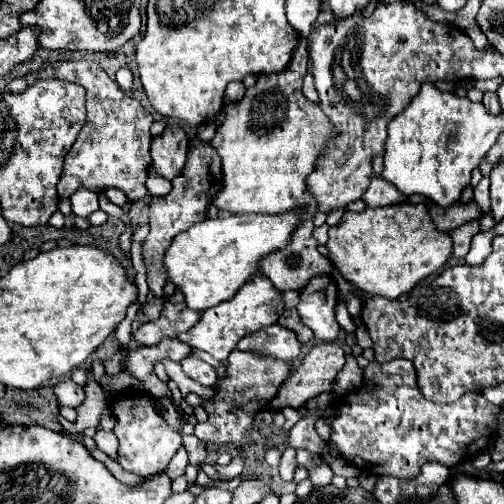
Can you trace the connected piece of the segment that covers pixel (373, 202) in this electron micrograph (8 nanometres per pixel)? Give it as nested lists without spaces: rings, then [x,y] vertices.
[[[374,176],[372,182],[370,182],[370,186],[366,188],[366,192],[362,194],[362,200],[370,208],[378,208],[378,206],[390,206],[390,204],[404,202],[406,198],[390,182]]]

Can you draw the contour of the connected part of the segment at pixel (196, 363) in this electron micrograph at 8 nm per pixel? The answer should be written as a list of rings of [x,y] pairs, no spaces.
[[[194,356],[184,358],[180,364],[182,364],[184,374],[186,374],[188,378],[200,382],[202,386],[214,386],[214,384],[218,382],[216,370],[214,370],[210,364],[206,364],[206,362],[202,362],[202,360],[194,358]]]

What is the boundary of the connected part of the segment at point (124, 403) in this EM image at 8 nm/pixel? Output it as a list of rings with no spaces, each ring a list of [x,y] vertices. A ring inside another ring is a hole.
[[[138,392],[138,394],[122,394],[112,402],[112,412],[116,416],[116,428],[114,434],[118,436],[120,448],[118,448],[118,464],[140,476],[152,476],[158,474],[166,468],[166,464],[170,462],[170,458],[176,454],[176,450],[182,446],[182,438],[170,430],[164,422],[164,418],[160,416],[160,408],[156,404],[154,398]]]

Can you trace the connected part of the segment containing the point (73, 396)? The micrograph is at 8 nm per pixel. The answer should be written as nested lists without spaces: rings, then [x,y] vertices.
[[[72,380],[58,382],[54,386],[54,394],[56,394],[60,406],[70,406],[70,408],[78,408],[80,404],[84,404],[84,398],[86,398],[84,390],[78,384],[74,384]]]

